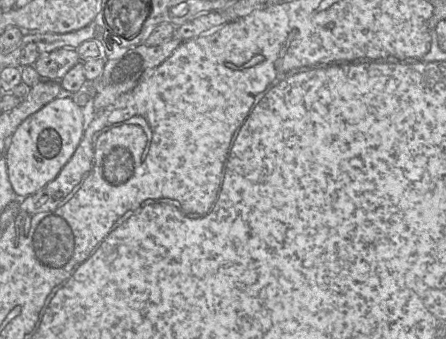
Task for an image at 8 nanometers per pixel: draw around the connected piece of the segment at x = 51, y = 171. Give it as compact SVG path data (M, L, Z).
M61 94L17 127L4 153L8 178L17 198L33 195L59 175L76 151L86 127L86 113L70 94Z

